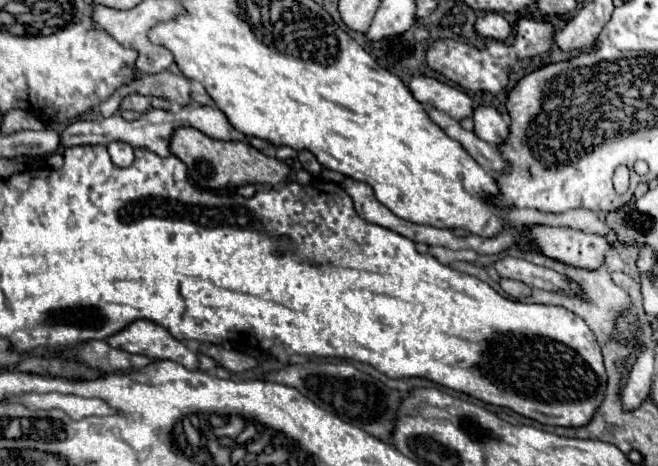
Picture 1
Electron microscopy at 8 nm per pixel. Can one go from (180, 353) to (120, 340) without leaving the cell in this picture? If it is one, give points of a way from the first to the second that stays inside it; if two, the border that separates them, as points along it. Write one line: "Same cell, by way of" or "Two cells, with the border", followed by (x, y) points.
Same cell, by way of (154, 336)

